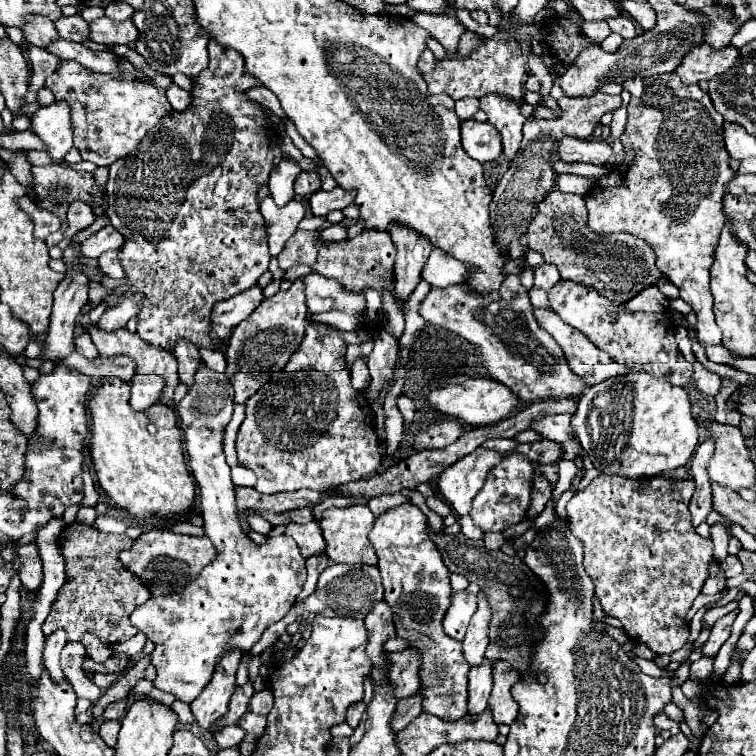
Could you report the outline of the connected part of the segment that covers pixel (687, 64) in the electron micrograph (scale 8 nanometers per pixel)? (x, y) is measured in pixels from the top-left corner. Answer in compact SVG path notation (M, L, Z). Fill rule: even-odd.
M706 43L692 49L680 63L680 67L674 71L682 83L686 85L696 85L702 81L712 81L714 77L722 75L724 71L728 71L736 59L738 59L740 51L732 45L716 51L712 47L708 47Z

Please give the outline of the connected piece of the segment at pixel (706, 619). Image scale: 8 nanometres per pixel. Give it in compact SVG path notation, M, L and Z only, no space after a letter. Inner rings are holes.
M733 600L726 604L723 607L715 607L710 608L711 610L707 610L703 616L703 627L700 631L698 638L694 641L693 651L703 645L710 636L712 625L724 615L730 613L734 609L738 608L739 601Z

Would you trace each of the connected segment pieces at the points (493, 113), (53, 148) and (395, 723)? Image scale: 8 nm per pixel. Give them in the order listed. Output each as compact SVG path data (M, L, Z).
M484 95L480 99L480 109L486 111L488 123L492 123L500 131L504 153L508 159L512 159L520 149L522 125L526 121L520 113L520 105L514 99L502 95Z
M54 101L52 105L40 107L30 121L30 129L48 145L48 155L56 161L64 159L72 149L72 119L68 103Z
M422 687L416 691L416 695L398 701L396 715L392 719L392 729L394 731L402 731L420 713L422 713Z

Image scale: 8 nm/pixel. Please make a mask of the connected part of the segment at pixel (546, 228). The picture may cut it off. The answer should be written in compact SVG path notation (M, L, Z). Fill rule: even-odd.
M552 191L540 201L538 215L532 219L526 231L528 247L540 251L546 263L558 267L562 279L572 279L582 285L590 285L604 297L626 303L644 287L656 283L662 273L656 269L654 251L628 233L598 235L586 225L584 197L574 193Z

